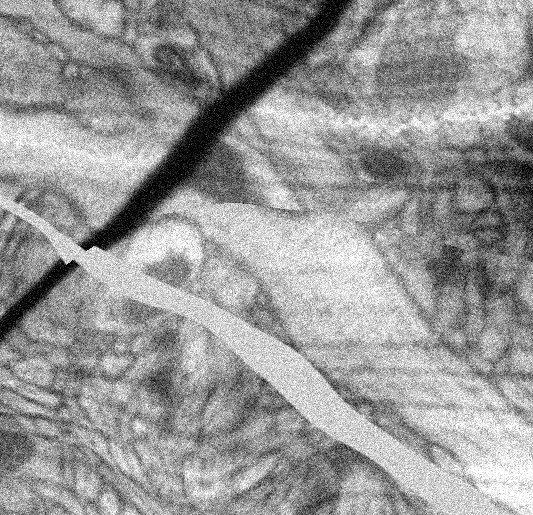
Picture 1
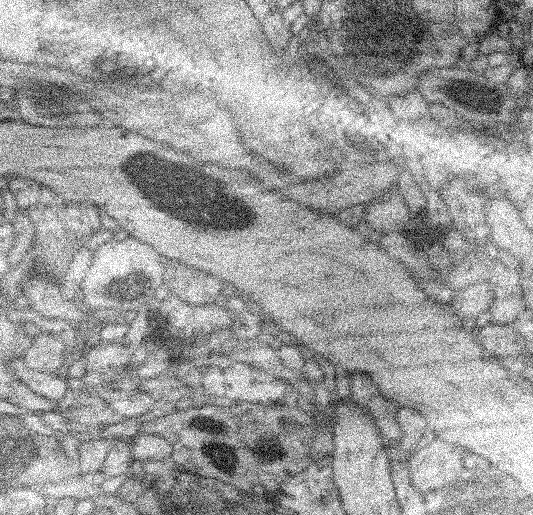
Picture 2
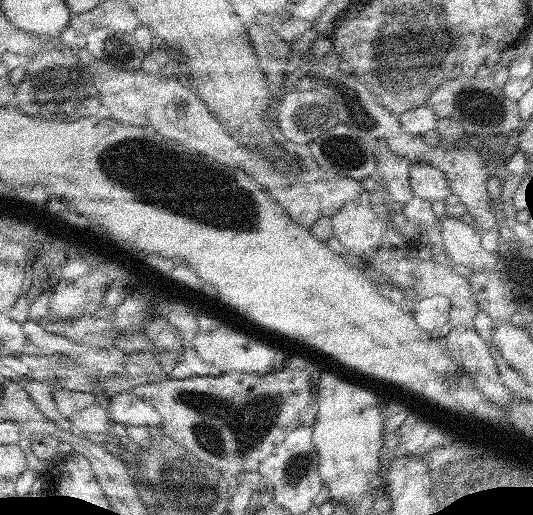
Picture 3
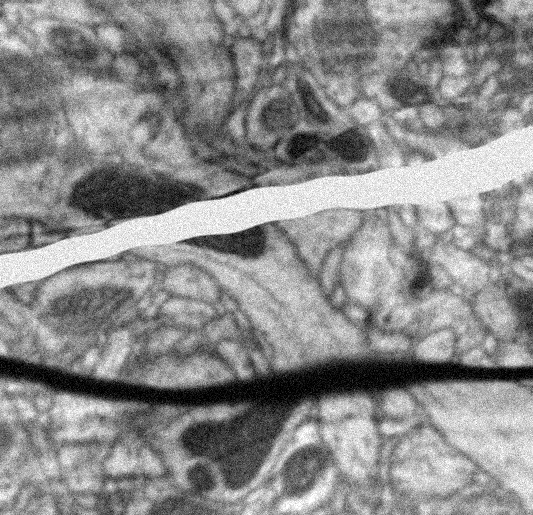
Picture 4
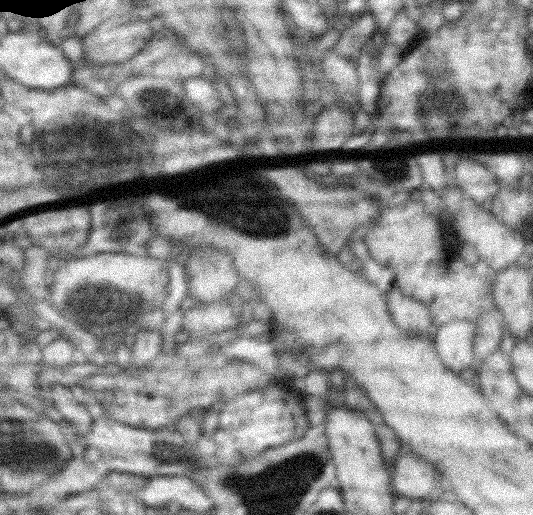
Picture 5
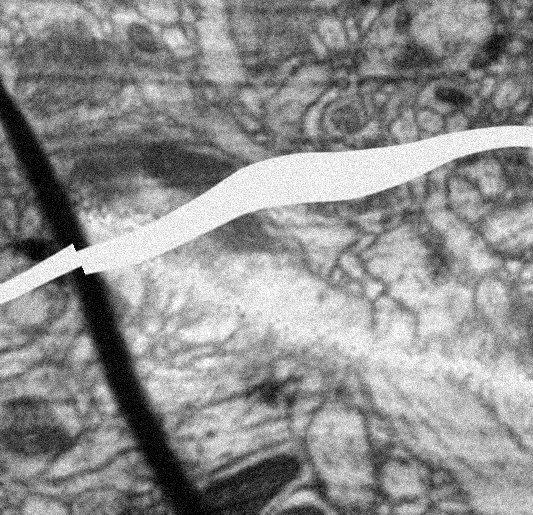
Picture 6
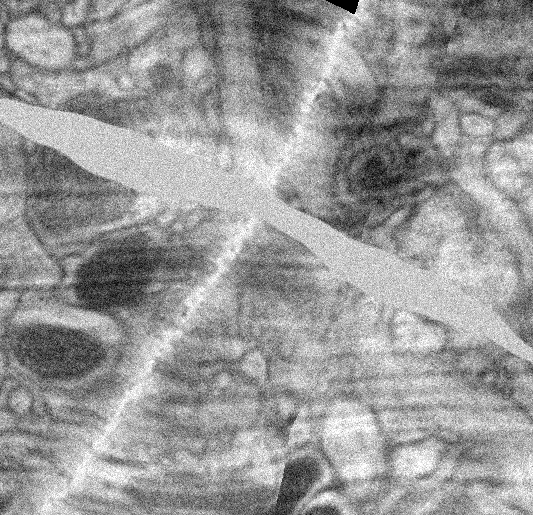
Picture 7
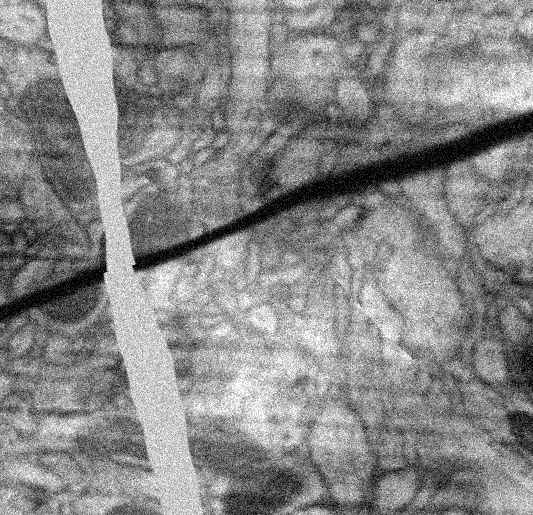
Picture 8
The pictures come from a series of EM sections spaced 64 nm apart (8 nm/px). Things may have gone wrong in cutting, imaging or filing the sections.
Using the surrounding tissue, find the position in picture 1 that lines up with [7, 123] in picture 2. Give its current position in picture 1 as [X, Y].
[52, 114]

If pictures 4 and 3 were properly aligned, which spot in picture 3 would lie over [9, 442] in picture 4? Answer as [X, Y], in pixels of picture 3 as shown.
[3, 389]

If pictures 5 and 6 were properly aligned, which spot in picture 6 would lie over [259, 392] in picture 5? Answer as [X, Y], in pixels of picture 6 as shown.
[232, 403]

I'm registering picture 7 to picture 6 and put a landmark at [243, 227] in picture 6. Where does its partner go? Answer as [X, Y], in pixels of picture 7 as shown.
[261, 270]

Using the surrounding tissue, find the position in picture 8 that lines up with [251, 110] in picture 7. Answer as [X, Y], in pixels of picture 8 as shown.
[254, 115]

